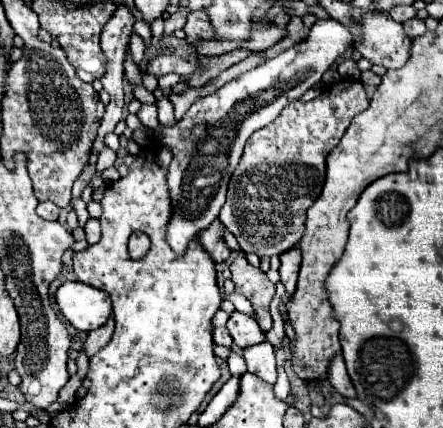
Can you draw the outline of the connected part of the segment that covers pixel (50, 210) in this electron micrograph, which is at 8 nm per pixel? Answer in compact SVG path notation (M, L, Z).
M50 201L38 203L38 215L40 215L42 219L46 219L46 221L58 221L58 213L60 213L58 205L54 205L54 203L50 203Z

